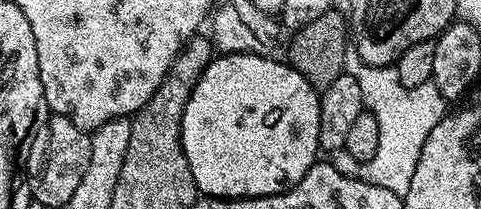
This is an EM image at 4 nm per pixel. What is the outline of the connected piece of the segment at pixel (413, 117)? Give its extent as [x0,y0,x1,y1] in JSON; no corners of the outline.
[346,49,448,193]

